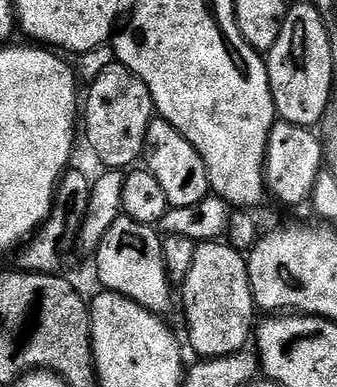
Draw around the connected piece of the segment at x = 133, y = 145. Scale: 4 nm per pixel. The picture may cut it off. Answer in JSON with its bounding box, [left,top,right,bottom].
[83,67,155,170]

